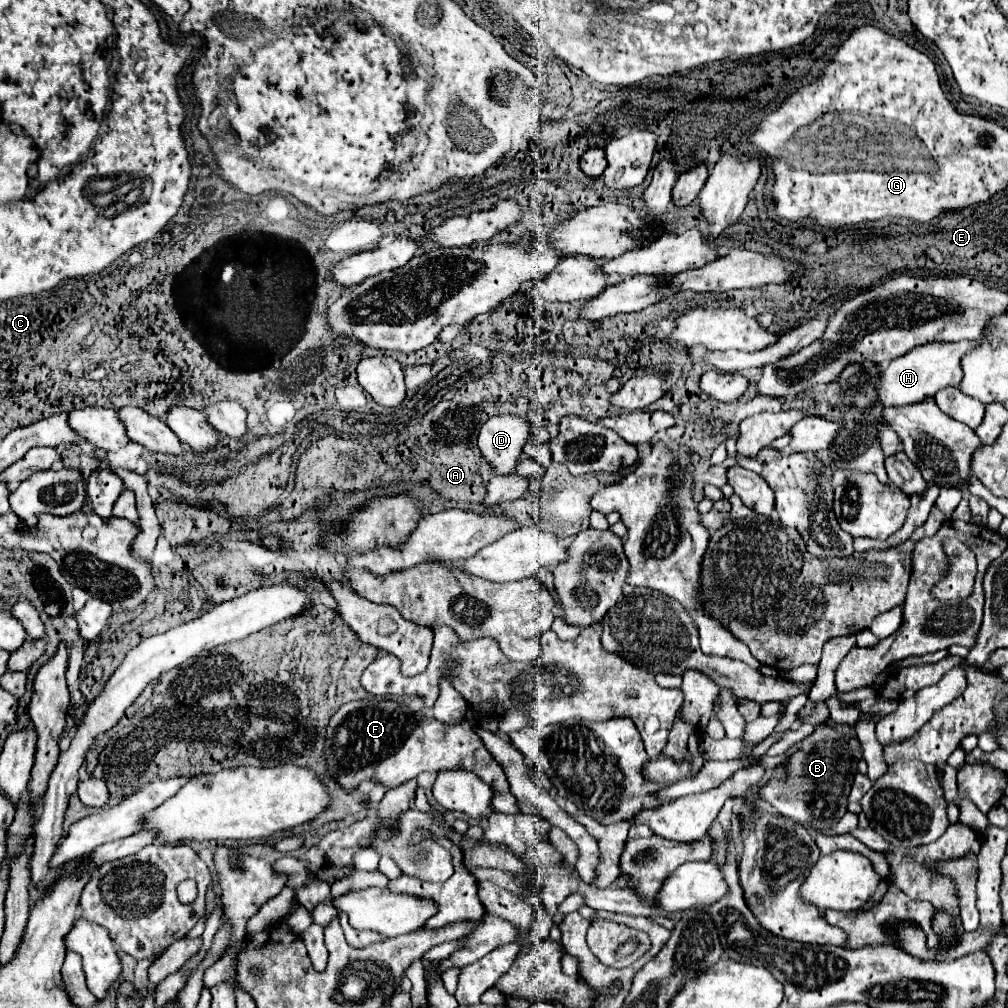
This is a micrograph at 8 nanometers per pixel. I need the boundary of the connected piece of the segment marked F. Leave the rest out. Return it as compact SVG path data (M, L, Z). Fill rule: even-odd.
M392 700L344 704L328 724L324 756L330 774L346 790L352 790L362 780L376 780L390 788L416 778L424 771L465 769L494 788L492 808L496 812L518 812L516 798L510 794L502 766L484 748L468 722L444 724L422 712L410 712L406 706Z

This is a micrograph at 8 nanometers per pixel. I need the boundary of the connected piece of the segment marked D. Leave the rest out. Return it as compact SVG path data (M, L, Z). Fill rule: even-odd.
M516 414L492 416L486 424L482 424L478 434L478 448L484 458L494 466L496 474L514 472L522 446L528 440L528 420Z

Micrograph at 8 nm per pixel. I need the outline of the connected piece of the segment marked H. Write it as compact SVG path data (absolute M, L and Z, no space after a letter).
M964 340L964 342L932 342L920 348L912 348L912 352L892 360L888 368L880 374L880 400L886 406L904 406L924 400L926 396L934 396L938 390L946 386L958 386L962 378L960 356L968 352L968 348L976 348L980 340Z

